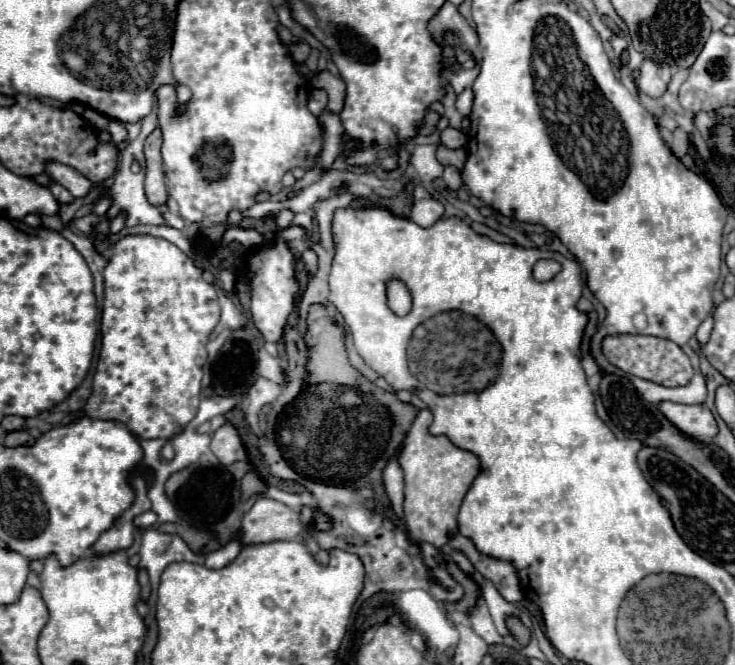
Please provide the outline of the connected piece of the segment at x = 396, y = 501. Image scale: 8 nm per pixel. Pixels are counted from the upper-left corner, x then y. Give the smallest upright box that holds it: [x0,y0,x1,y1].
[383,457,403,517]

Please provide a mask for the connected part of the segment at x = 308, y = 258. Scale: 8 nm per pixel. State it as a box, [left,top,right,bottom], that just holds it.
[301,249,317,275]

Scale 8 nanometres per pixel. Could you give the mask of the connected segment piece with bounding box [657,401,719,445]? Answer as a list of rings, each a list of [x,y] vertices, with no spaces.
[[[663,401],[657,405],[659,411],[689,439],[697,443],[713,443],[719,433],[717,421],[705,403],[701,405],[681,405]]]

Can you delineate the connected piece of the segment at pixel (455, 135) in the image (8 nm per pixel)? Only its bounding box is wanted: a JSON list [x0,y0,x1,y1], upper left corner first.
[441,127,467,149]

